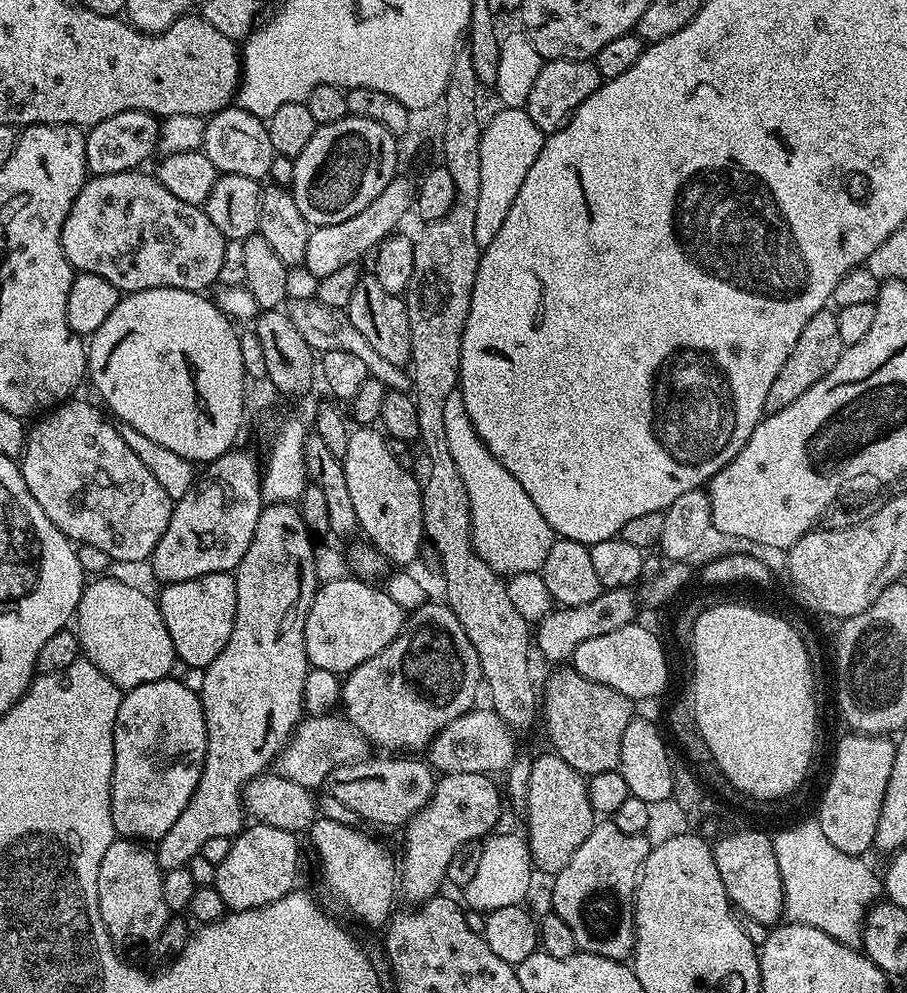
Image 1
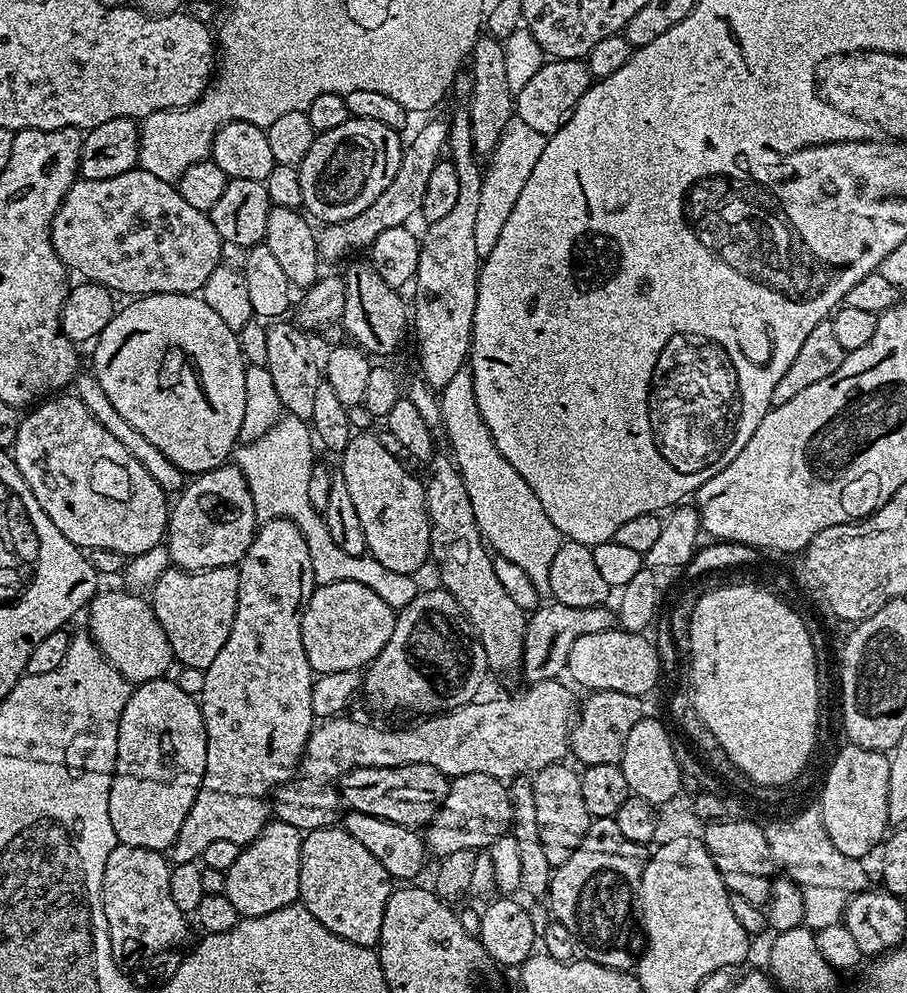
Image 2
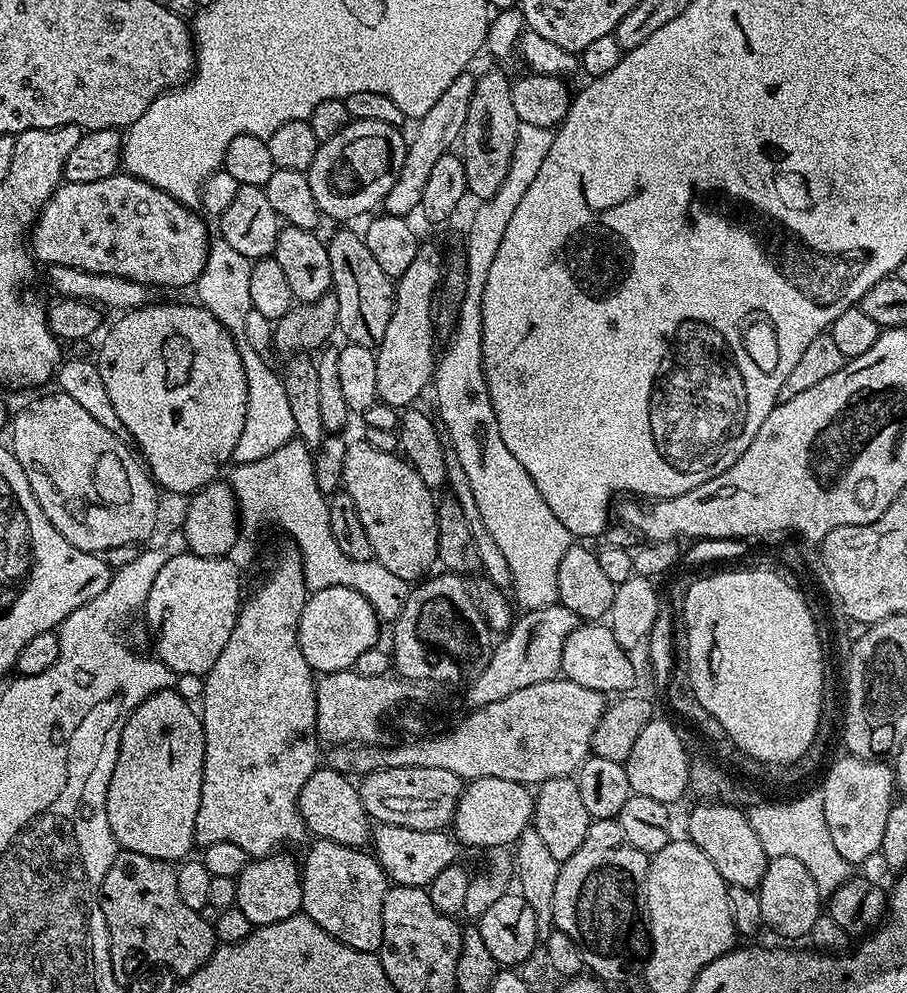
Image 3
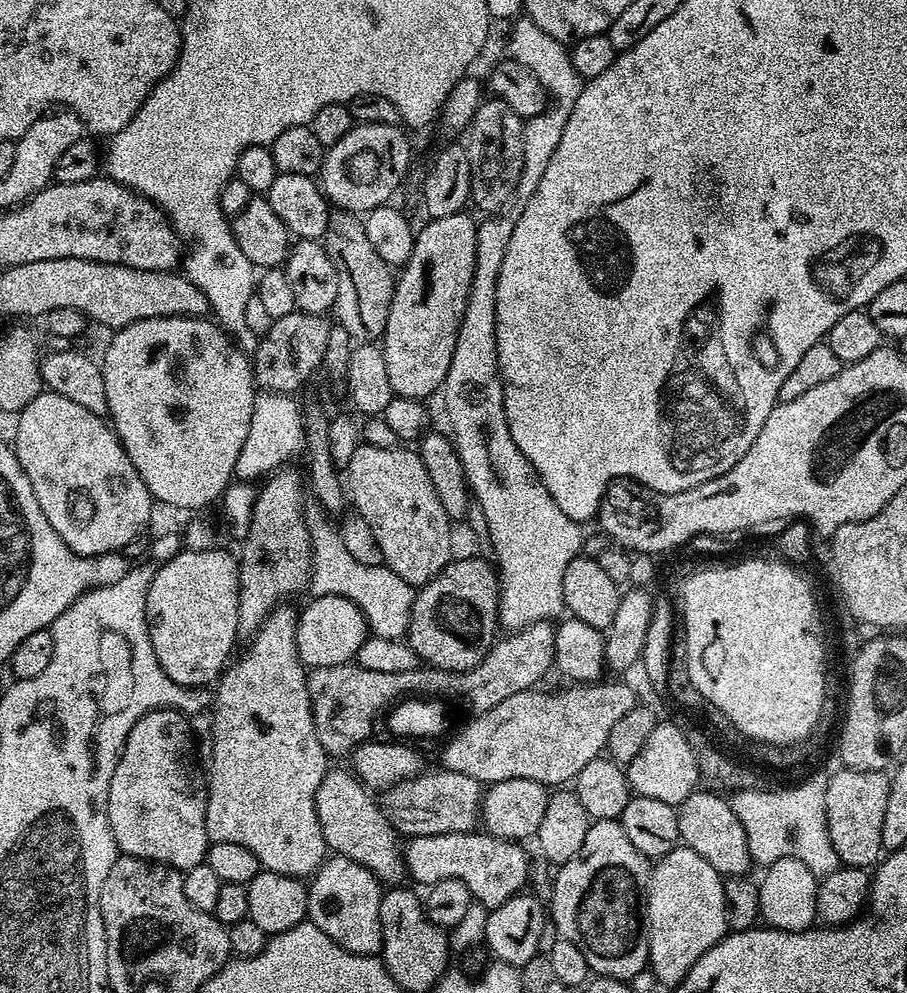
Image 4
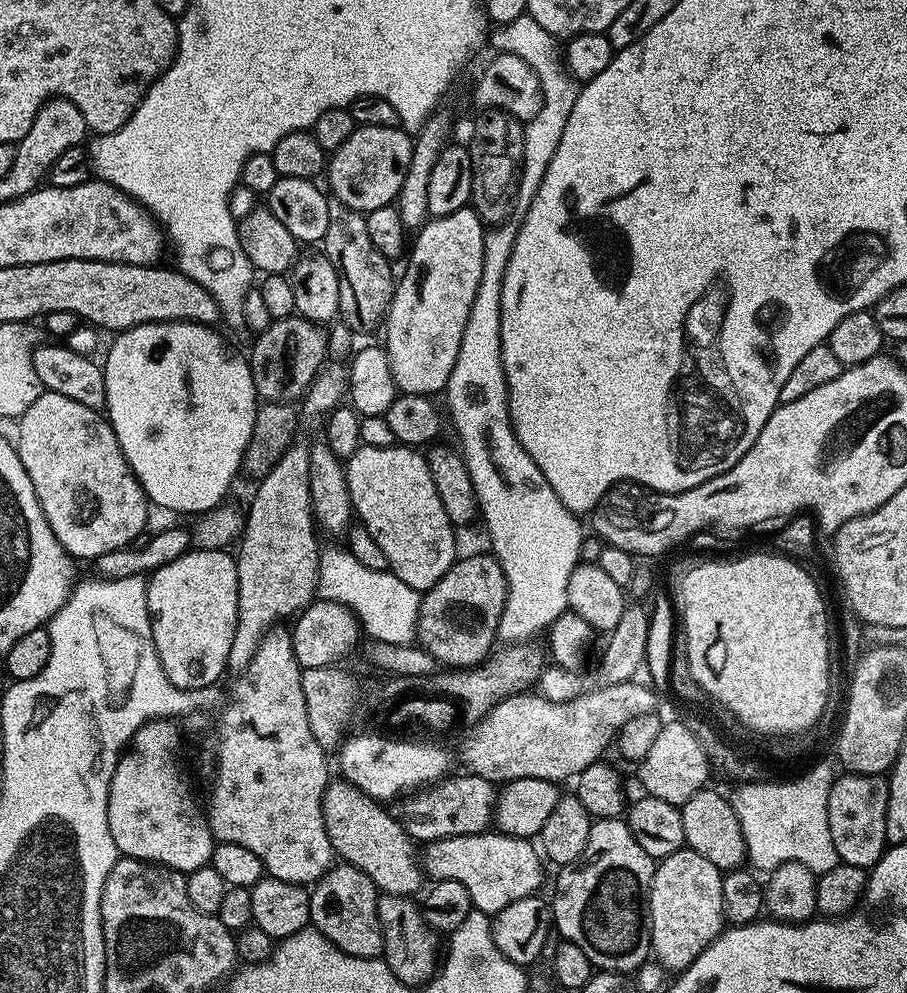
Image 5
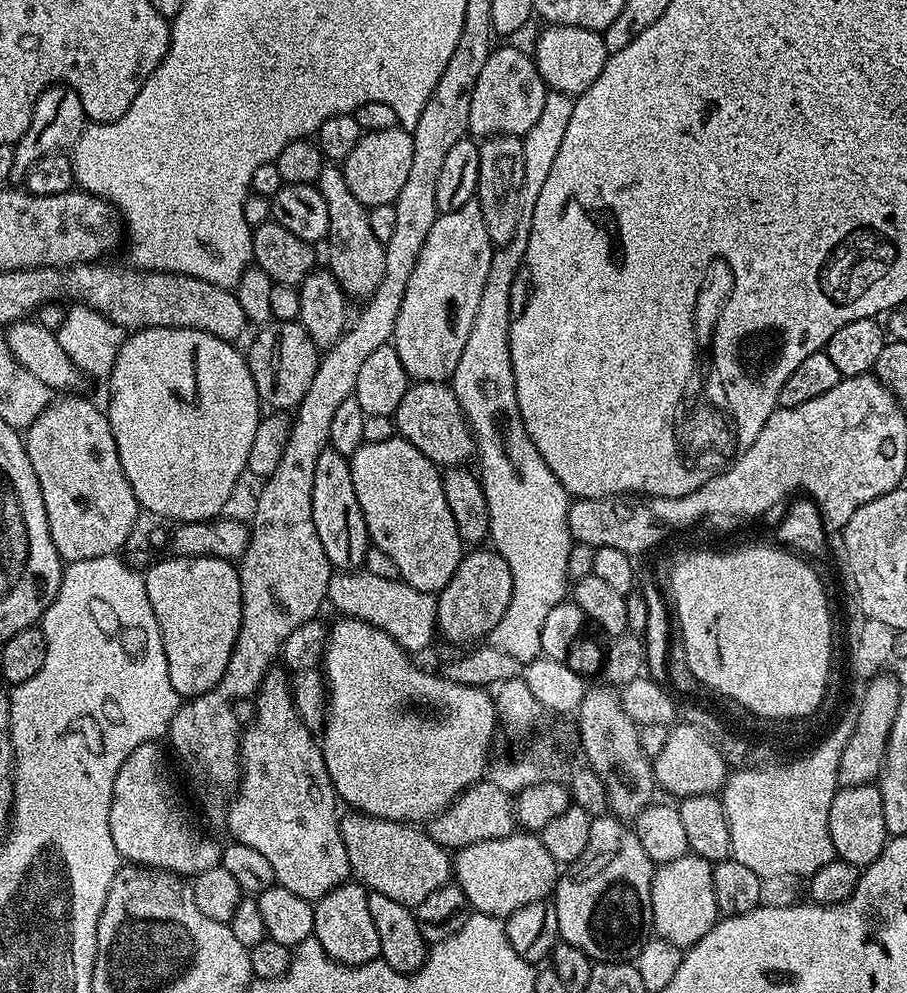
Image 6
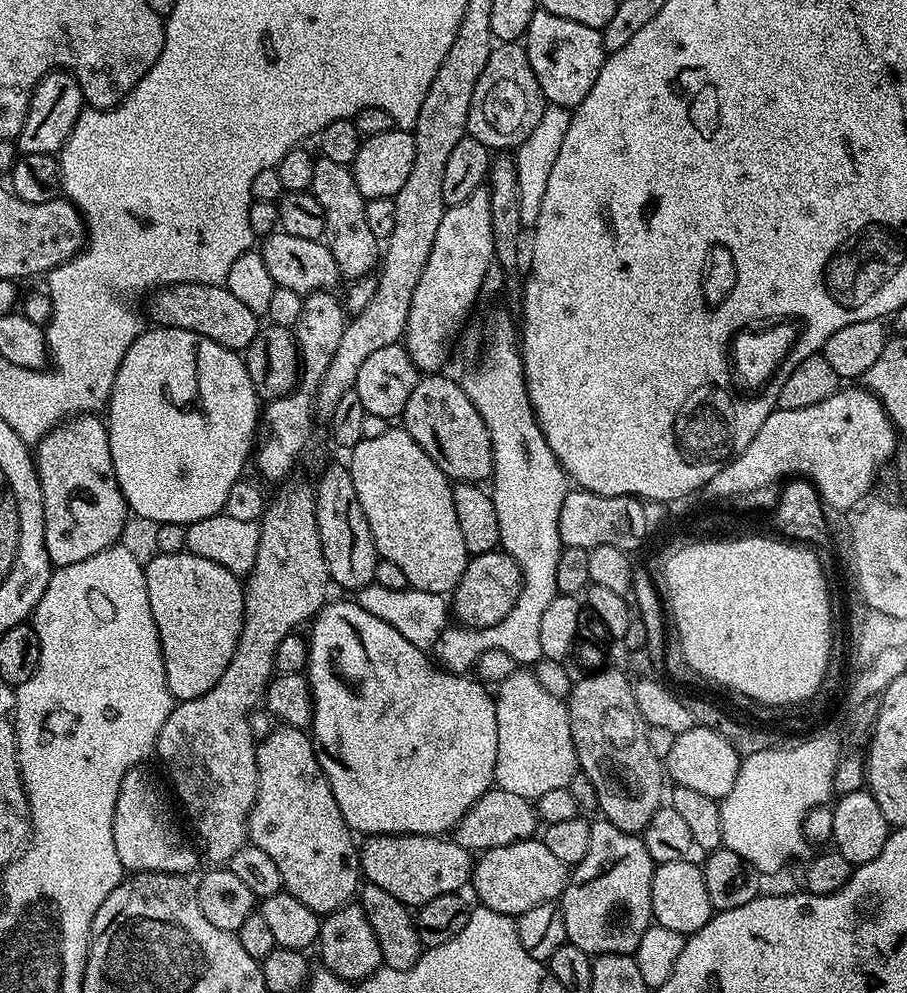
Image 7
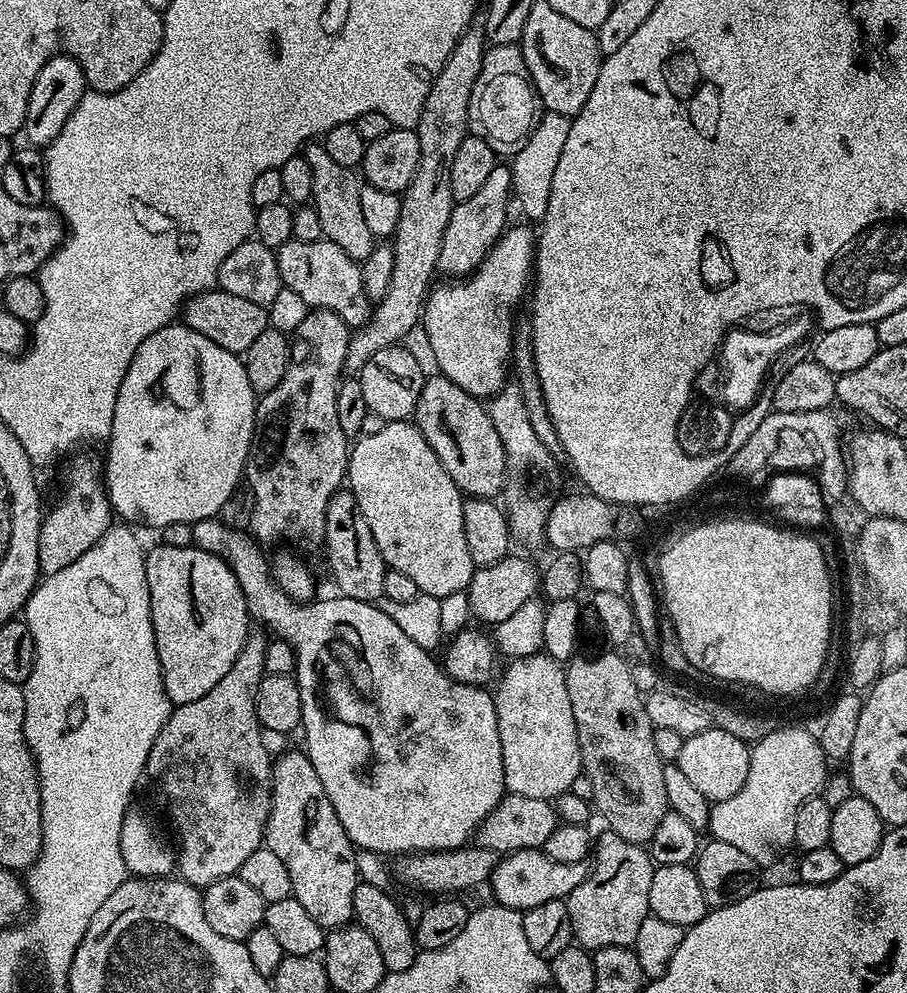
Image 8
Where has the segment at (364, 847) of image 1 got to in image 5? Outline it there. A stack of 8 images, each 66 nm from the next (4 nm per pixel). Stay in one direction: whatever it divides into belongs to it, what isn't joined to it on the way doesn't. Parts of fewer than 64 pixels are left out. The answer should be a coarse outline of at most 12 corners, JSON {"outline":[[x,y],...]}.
{"outline":[[337,863],[311,889],[311,927],[346,954],[379,957],[378,889]]}

